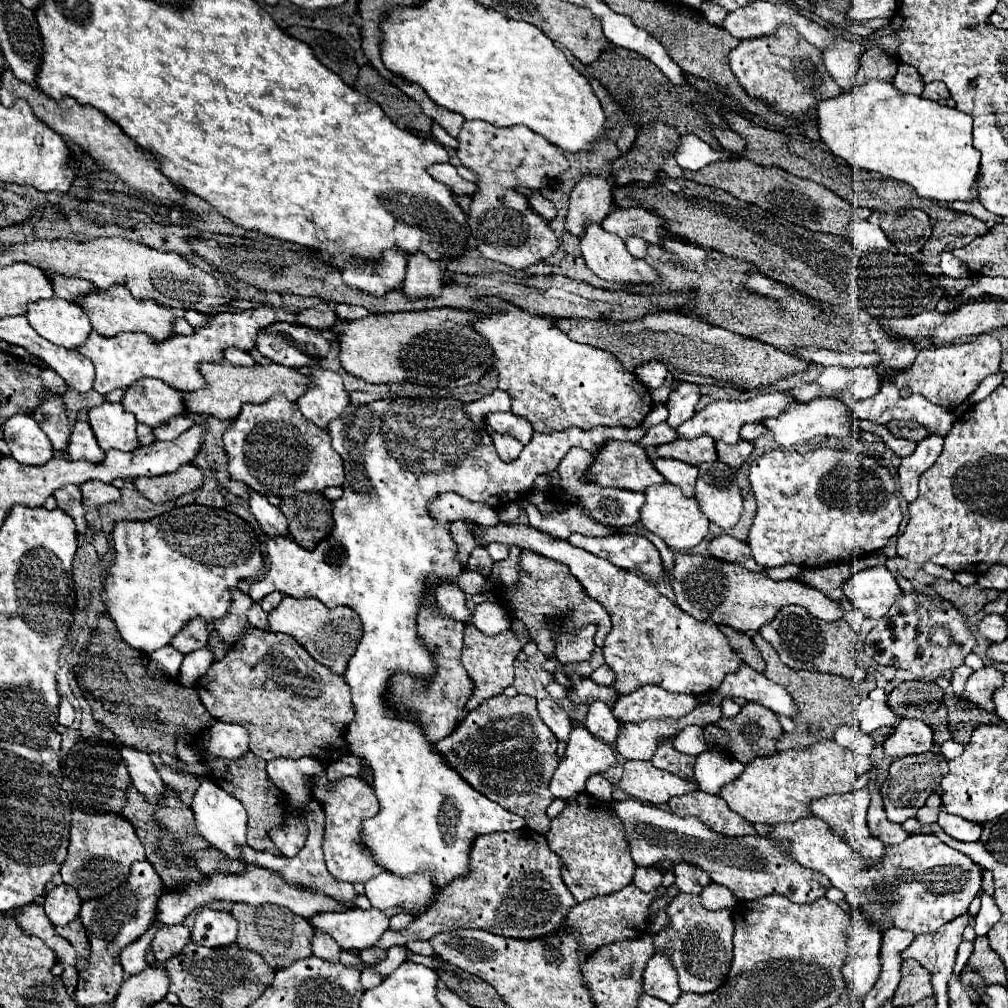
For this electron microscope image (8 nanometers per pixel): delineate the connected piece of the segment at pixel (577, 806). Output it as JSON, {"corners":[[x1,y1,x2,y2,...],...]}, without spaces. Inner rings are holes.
{"corners":[[581,793,551,821,551,829,545,837,549,847,563,859,561,877,577,901,619,891,633,881,637,865,631,859,623,827,613,819,617,817,609,817,605,803,593,799,589,793]]}

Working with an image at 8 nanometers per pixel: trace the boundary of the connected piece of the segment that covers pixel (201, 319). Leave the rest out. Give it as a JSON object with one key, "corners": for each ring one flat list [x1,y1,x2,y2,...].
{"corners":[[187,311,185,313,185,319,189,321,189,325,193,325,193,327,201,327,201,325,209,325,209,319,211,319,211,315,209,317,205,317,205,313,197,313,197,311]]}

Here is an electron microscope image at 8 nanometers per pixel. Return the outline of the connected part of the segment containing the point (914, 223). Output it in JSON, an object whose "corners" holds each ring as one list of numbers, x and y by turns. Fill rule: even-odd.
{"corners":[[919,209,897,213,874,211,867,221,881,227,889,241,893,241,897,253,907,257,919,253,931,235,931,219]]}

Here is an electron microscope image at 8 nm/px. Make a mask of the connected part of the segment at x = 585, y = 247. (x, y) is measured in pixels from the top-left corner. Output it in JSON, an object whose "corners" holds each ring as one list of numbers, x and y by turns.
{"corners":[[589,223,587,225,587,229,585,229,583,237,581,237,581,253,583,253,583,259,585,259,587,267,595,275,599,275,601,279,605,279,605,281,621,283,621,285,623,283,627,283,627,285,641,285,641,283,645,283,645,285,657,285,661,281,659,273,651,265,647,265,643,259,635,259,627,251,625,243,617,235,611,235,607,231,603,231,603,227,599,223]]}

